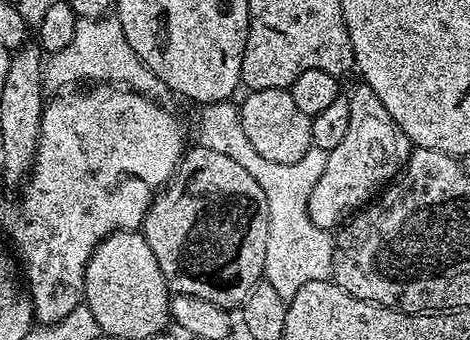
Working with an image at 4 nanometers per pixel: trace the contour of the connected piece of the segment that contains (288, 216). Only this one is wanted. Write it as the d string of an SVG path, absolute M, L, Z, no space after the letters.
M235 102L210 103L201 106L199 111L195 142L206 149L214 149L214 153L223 153L230 157L230 161L242 165L242 169L258 181L262 193L266 193L268 236L263 282L274 285L279 296L289 300L294 293L298 293L298 289L302 289L302 285L310 285L310 281L331 280L333 232L316 227L308 212L310 193L314 193L314 185L318 185L322 169L326 169L328 152L311 146L306 155L294 164L266 161L246 137L240 109Z

